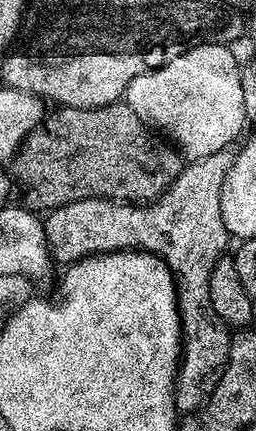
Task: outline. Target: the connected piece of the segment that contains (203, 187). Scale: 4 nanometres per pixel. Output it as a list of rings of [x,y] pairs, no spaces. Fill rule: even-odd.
[[[229,149],[212,156],[195,158],[183,165],[180,176],[156,202],[131,204],[109,198],[85,198],[72,204],[57,206],[45,215],[46,246],[55,263],[71,264],[90,257],[91,254],[110,254],[113,250],[146,250],[164,259],[166,267],[174,273],[174,285],[178,288],[178,315],[182,321],[182,357],[178,364],[178,377],[174,379],[174,407],[179,415],[191,414],[206,403],[206,397],[214,391],[228,360],[231,331],[216,316],[212,308],[212,296],[208,296],[208,280],[212,280],[212,268],[227,253],[228,235],[221,219],[220,194],[228,170],[235,155]]]

